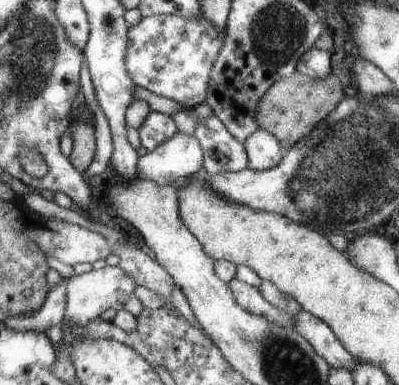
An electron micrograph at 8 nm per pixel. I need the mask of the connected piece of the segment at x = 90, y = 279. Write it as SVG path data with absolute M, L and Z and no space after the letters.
M106 266L102 269L94 269L82 275L73 275L67 280L67 309L64 319L69 319L75 327L85 327L93 319L101 317L101 313L109 307L117 312L124 309L125 303L131 299L135 288L138 286L133 277L129 277L119 266Z

